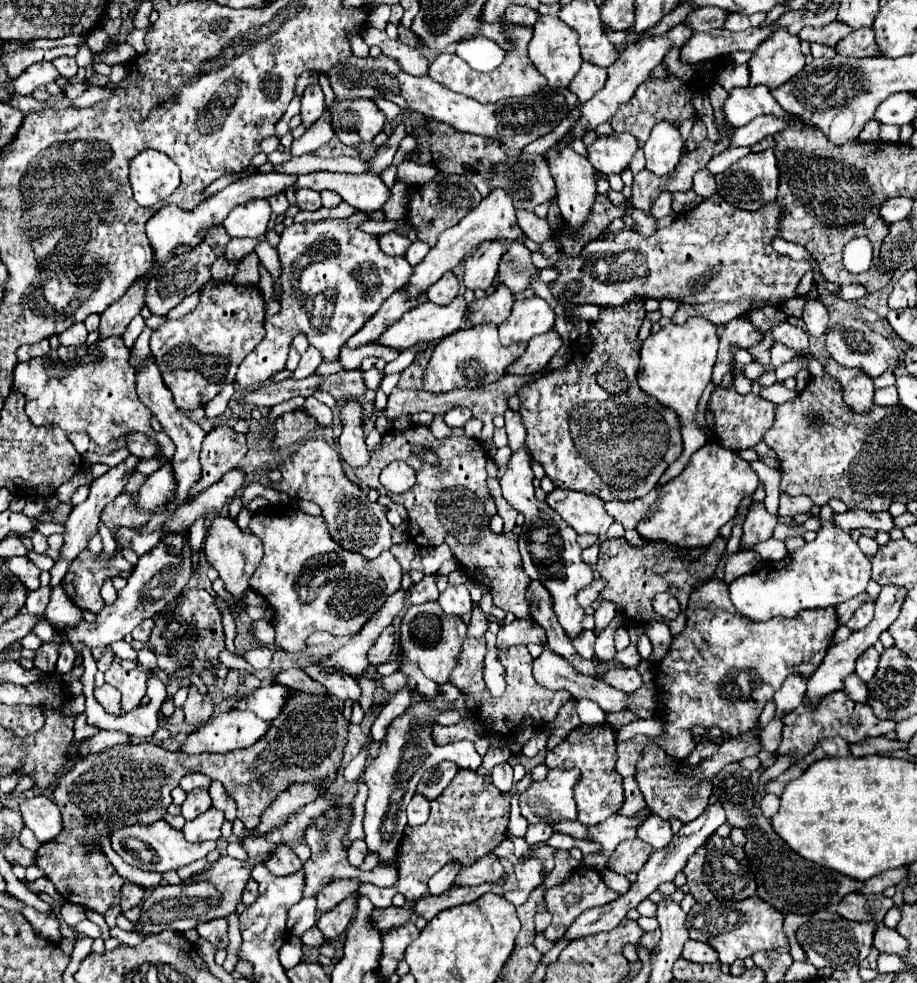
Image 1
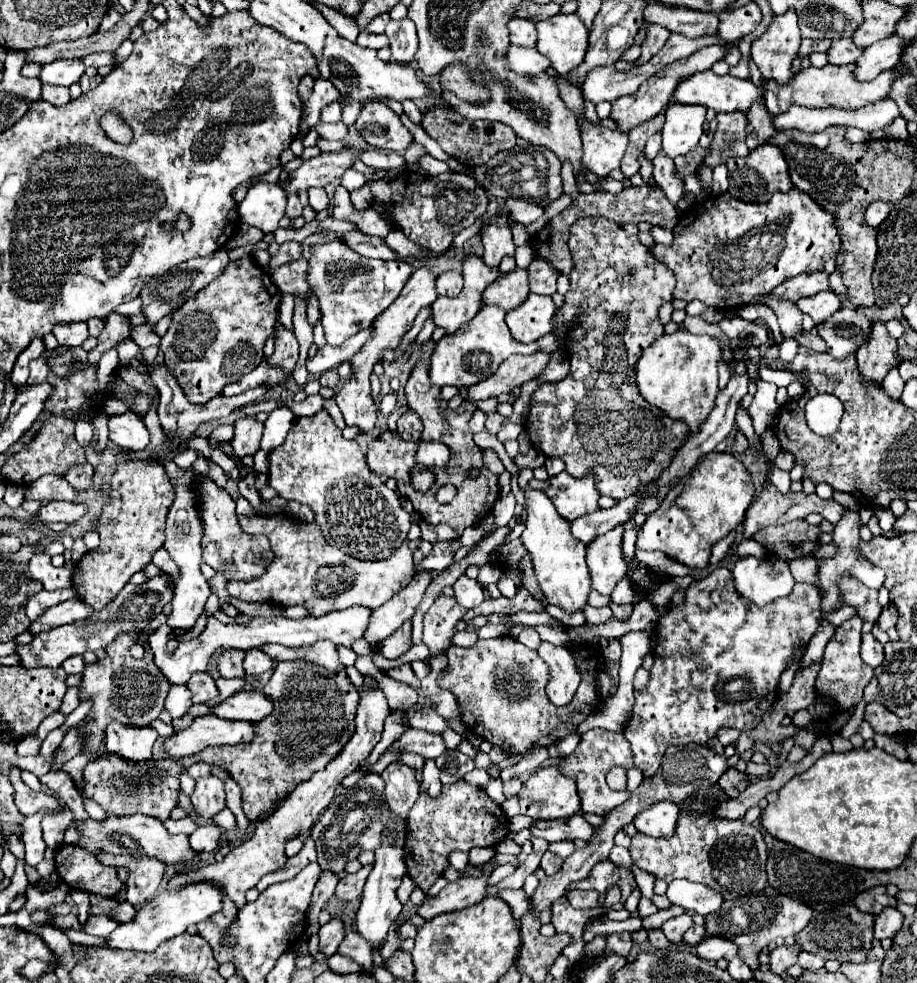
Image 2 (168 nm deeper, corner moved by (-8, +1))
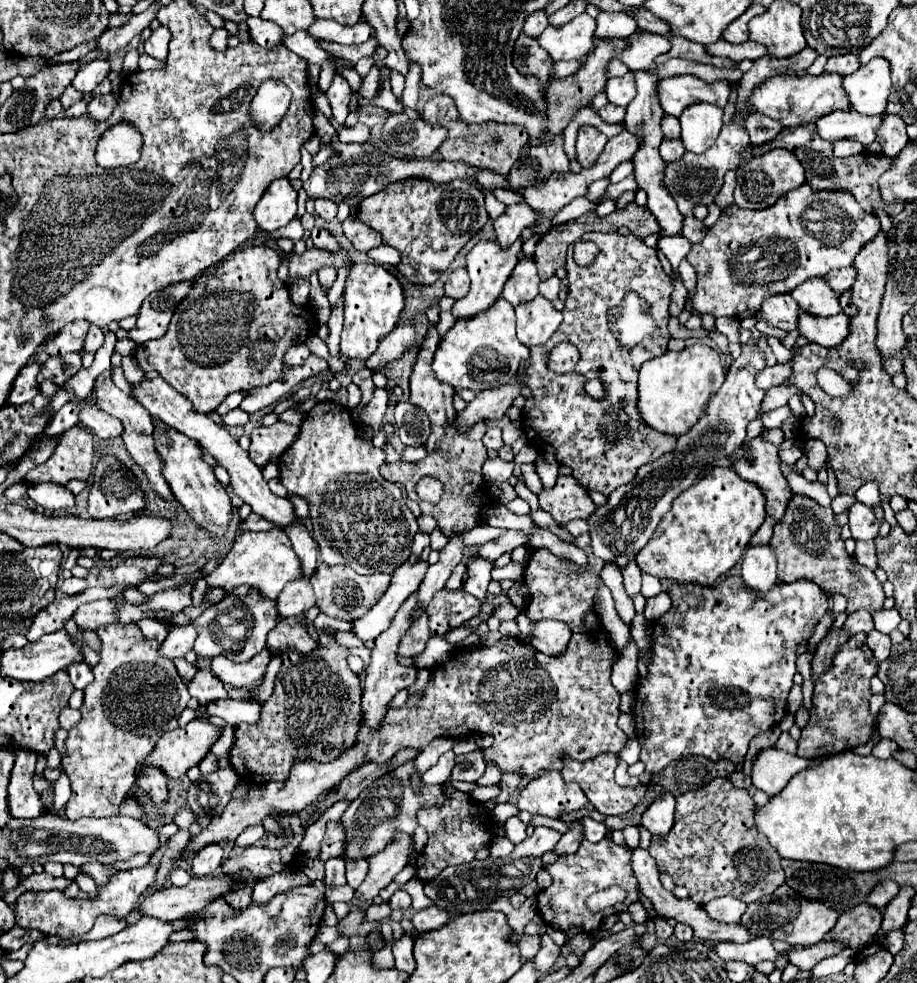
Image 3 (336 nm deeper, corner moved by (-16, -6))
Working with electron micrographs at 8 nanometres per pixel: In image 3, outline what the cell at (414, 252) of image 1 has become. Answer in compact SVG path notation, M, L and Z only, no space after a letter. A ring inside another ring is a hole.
M380 245L380 247L376 247L376 249L372 249L372 251L368 251L368 255L376 261L376 263L380 263L380 265L398 265L400 263L400 255L402 253L398 253L396 249L392 249L390 245Z

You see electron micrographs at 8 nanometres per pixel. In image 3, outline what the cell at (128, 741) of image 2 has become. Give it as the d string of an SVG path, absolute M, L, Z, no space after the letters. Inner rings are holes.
M148 765L136 771L136 787L144 789L156 803L162 803L168 795L166 781L168 777L164 775L164 771L160 771L160 767Z

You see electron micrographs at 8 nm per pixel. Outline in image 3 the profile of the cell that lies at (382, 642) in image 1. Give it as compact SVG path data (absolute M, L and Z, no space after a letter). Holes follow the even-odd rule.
M424 613L422 617L418 617L418 623L412 623L412 627L402 637L398 646L398 654L402 655L402 657L420 655L430 637L432 637L432 633L428 629L428 617Z

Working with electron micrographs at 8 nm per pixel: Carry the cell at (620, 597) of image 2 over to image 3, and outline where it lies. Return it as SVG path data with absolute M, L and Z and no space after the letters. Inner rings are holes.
M632 561L634 565L628 565L628 569L624 569L624 587L628 597L634 597L640 593L640 569L636 565L636 561Z

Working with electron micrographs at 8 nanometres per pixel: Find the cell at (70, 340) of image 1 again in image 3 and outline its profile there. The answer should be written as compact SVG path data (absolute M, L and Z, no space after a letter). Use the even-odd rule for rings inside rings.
M74 321L70 325L66 325L56 337L52 337L50 341L44 343L46 351L50 355L66 355L70 351L74 353L80 353L84 349L84 341L86 341L86 335L88 335L88 327L90 323L88 321Z

